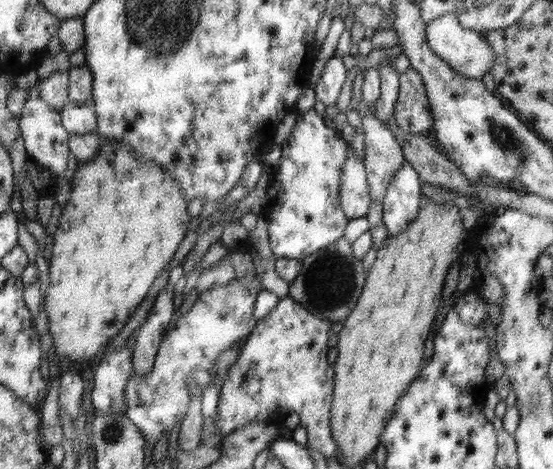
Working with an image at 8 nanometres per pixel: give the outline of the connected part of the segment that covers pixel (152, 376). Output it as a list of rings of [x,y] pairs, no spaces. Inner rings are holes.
[[[235,279],[228,285],[213,287],[210,291],[199,294],[192,308],[186,315],[180,316],[173,329],[165,332],[160,340],[160,348],[154,360],[154,368],[148,374],[136,374],[132,371],[131,379],[124,390],[124,403],[128,419],[141,432],[150,447],[166,432],[170,434],[178,417],[184,417],[190,407],[192,395],[186,387],[186,378],[195,379],[195,370],[213,372],[220,355],[224,351],[239,347],[240,351],[258,325],[255,320],[256,294],[262,290],[261,281],[254,279]]]

